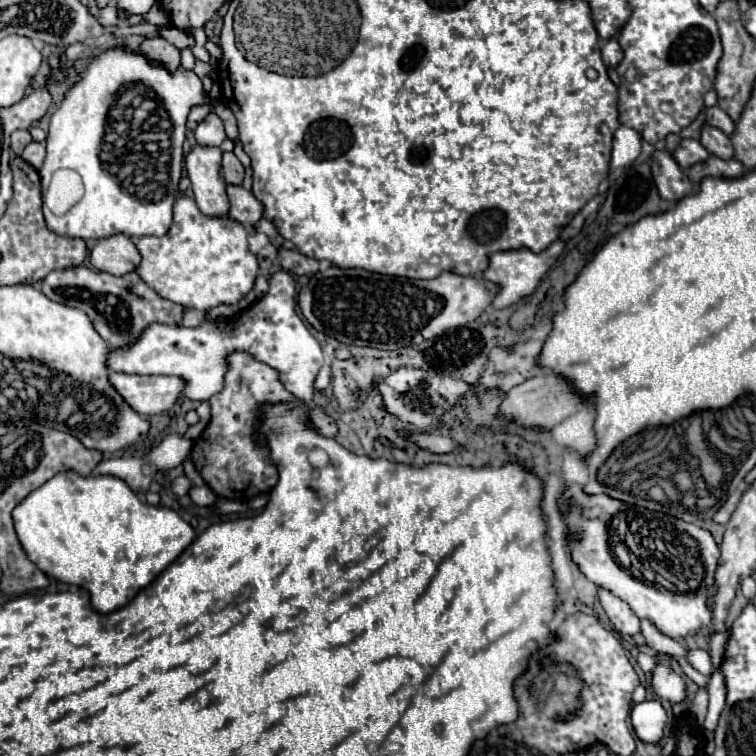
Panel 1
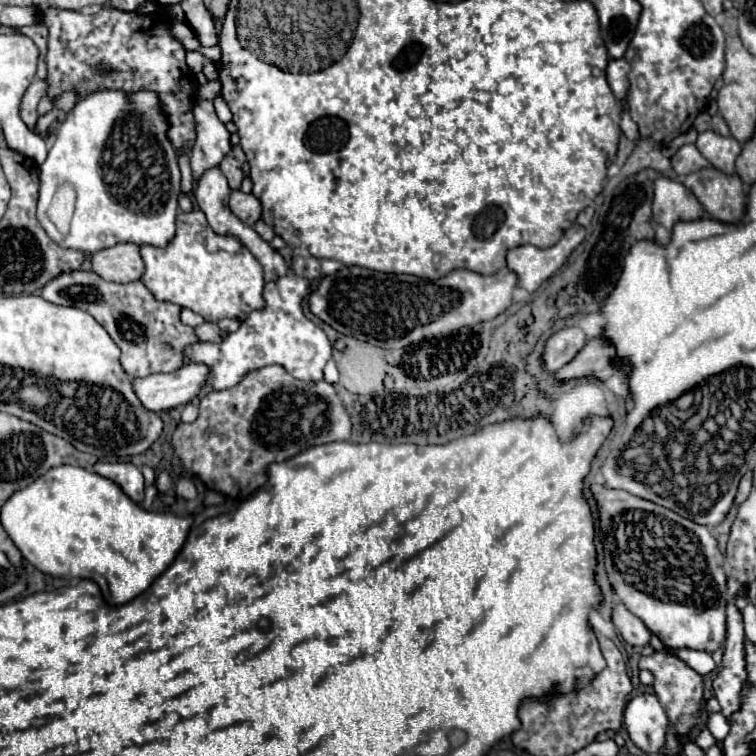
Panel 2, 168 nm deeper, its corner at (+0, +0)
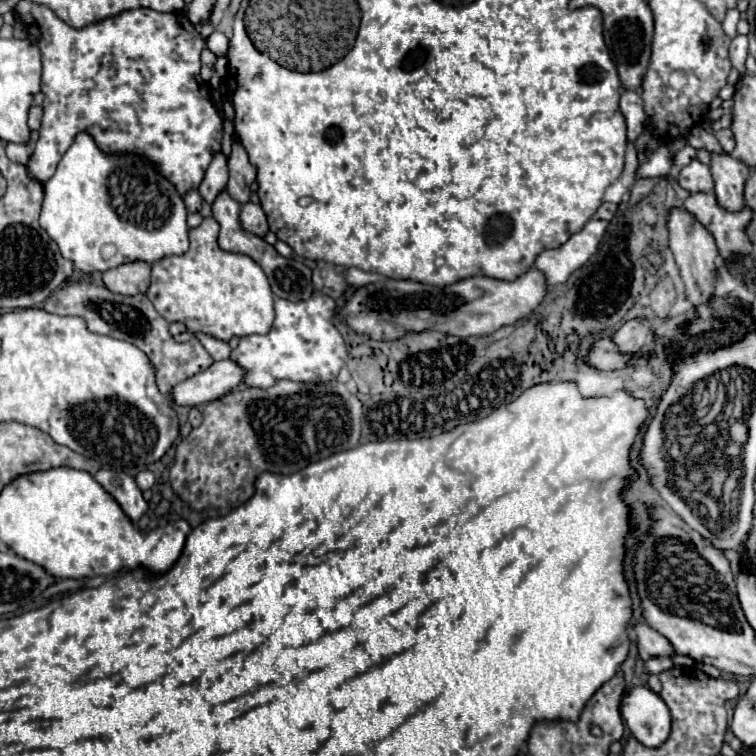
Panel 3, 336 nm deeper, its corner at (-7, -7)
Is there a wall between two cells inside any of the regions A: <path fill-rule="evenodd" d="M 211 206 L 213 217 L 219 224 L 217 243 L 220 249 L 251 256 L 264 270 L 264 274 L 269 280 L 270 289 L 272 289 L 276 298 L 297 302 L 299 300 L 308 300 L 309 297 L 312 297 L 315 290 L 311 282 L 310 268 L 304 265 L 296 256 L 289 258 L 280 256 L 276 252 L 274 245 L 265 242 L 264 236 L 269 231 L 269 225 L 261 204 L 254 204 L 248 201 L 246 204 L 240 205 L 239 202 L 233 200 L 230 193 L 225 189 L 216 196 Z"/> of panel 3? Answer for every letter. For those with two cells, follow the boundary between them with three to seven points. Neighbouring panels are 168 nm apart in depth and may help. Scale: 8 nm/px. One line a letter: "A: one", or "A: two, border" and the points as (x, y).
A: two, border (241, 205), (238, 215), (239, 223), (247, 231), (263, 237)

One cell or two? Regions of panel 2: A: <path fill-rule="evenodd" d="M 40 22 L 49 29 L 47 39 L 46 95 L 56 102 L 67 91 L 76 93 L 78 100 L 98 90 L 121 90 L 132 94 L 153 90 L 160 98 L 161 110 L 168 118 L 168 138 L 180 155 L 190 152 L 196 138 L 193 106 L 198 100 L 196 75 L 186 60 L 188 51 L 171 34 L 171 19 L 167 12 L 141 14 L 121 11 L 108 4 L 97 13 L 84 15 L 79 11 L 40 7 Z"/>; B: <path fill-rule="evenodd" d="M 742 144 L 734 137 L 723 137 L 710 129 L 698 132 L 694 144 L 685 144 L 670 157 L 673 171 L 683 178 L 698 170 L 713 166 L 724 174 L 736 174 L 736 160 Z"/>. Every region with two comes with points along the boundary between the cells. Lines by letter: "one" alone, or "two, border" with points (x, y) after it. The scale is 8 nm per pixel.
A: one
B: two, border (693, 144), (700, 154), (710, 165)

